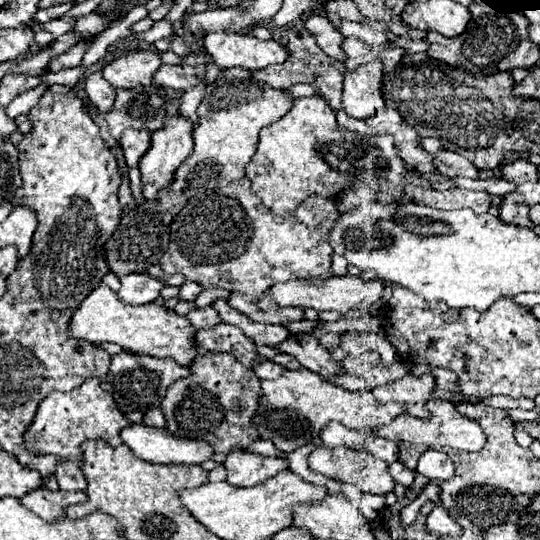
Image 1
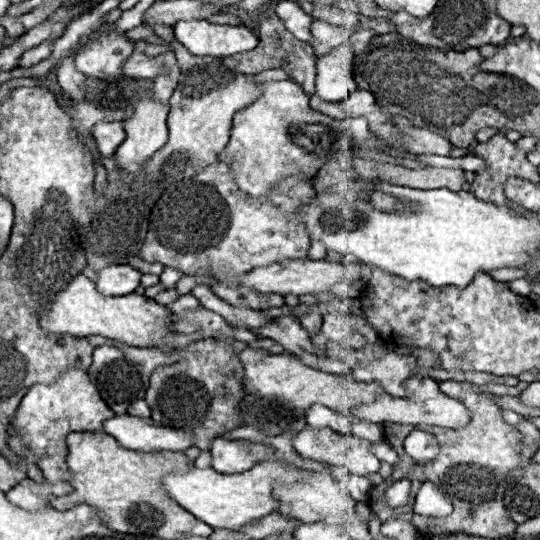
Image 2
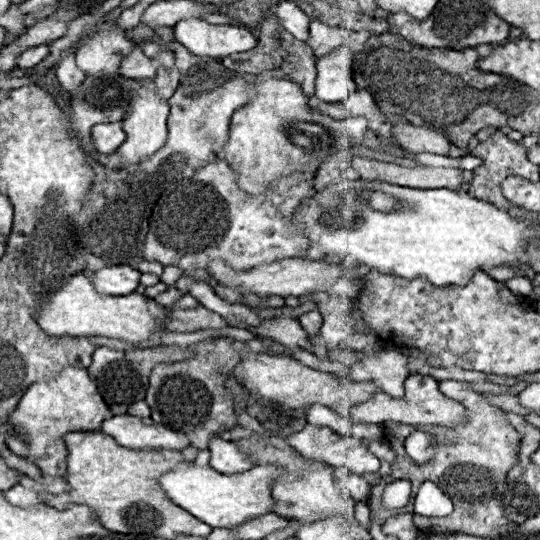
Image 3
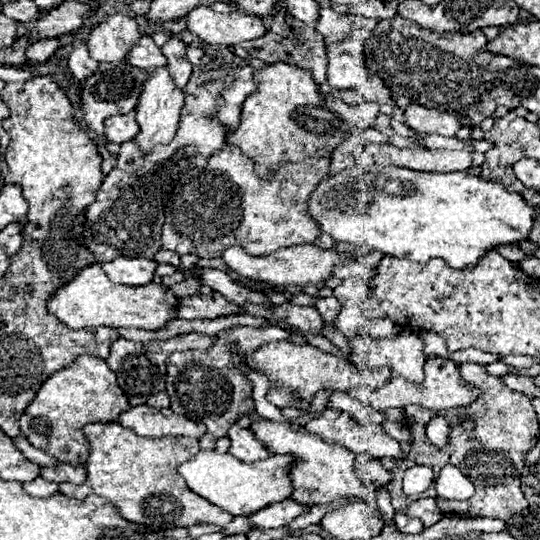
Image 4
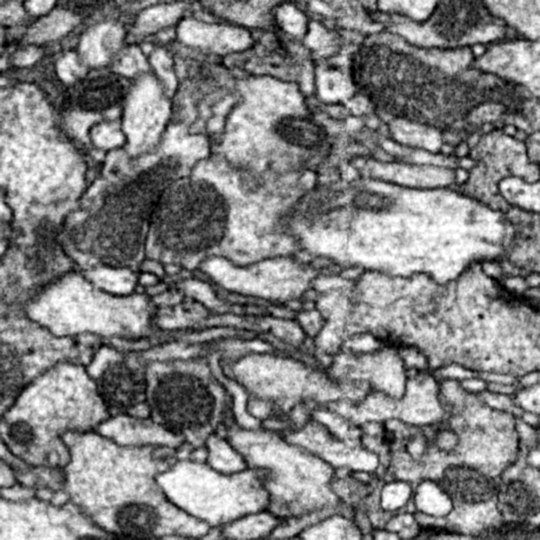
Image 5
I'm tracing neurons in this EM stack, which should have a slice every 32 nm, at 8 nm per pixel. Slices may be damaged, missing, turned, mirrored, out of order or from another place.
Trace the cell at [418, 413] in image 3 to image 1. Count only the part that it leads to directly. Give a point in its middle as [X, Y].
[446, 427]

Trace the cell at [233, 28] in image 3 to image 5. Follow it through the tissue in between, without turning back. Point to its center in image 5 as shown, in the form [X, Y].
[222, 39]

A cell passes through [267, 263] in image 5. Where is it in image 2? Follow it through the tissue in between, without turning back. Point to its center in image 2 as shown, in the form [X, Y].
[288, 277]

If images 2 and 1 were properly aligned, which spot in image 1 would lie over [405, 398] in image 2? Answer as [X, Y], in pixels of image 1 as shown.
[420, 418]

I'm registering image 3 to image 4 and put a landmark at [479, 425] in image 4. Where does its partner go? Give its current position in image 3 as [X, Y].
[459, 442]

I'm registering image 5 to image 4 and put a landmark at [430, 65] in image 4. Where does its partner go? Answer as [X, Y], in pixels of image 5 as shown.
[418, 81]

